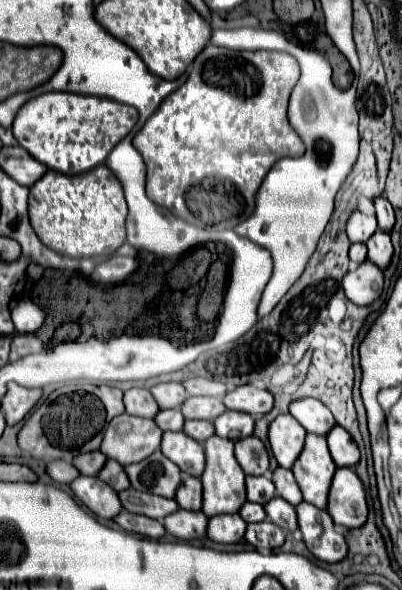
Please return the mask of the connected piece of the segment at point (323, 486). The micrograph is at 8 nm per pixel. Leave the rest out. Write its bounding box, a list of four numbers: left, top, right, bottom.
[292,436,336,510]

